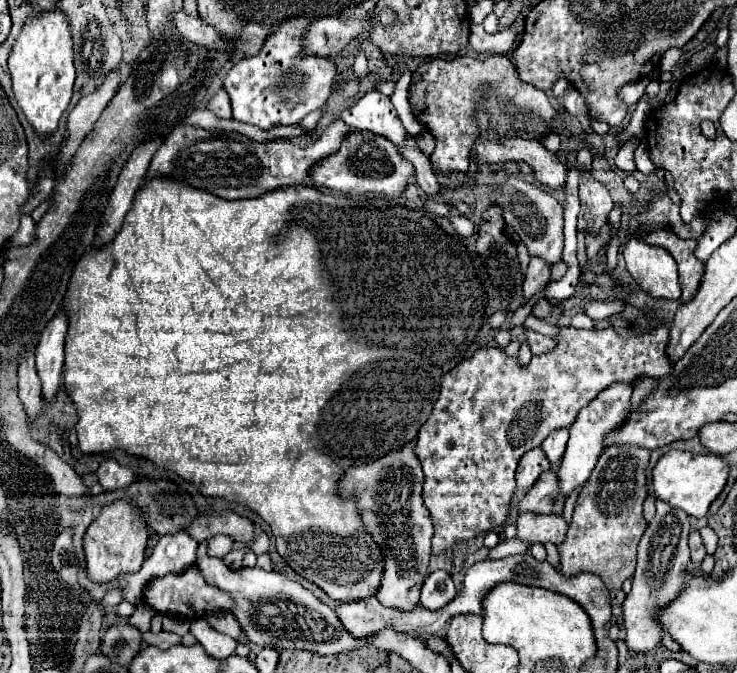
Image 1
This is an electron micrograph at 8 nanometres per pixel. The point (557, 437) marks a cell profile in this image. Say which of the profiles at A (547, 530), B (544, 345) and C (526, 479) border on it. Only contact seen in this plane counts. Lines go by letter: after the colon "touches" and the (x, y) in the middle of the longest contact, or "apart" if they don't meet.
A: apart
B: apart
C: touches (544, 455)

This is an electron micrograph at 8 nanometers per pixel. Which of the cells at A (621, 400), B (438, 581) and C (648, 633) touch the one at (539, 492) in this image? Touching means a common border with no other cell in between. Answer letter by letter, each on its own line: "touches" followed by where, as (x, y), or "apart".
A: touches (558, 485)
B: apart
C: apart

